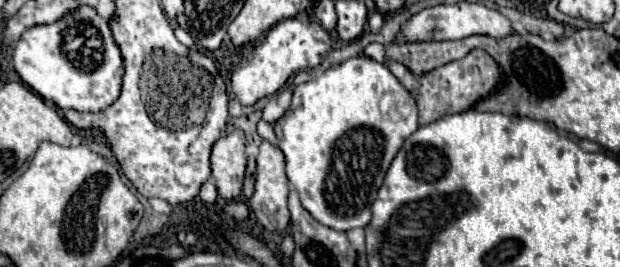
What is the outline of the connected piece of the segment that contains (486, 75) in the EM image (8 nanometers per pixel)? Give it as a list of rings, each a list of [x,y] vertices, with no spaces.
[[[482,49],[470,51],[466,57],[452,61],[448,65],[442,65],[422,77],[418,77],[418,109],[420,109],[420,125],[432,123],[434,119],[440,119],[448,113],[460,113],[470,109],[478,99],[490,95],[494,87],[498,87],[500,75],[498,67],[494,67],[494,59],[486,55]]]

